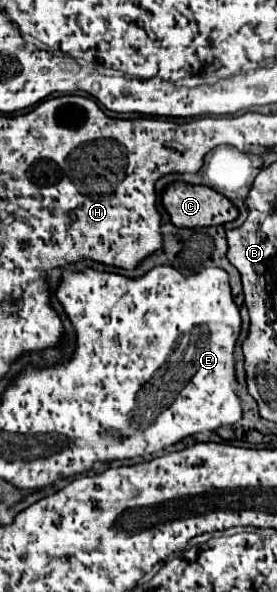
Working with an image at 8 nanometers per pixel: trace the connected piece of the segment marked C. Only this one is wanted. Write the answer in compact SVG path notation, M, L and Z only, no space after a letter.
M173 183L163 193L163 207L179 229L211 227L235 221L237 207L221 193L203 185Z

